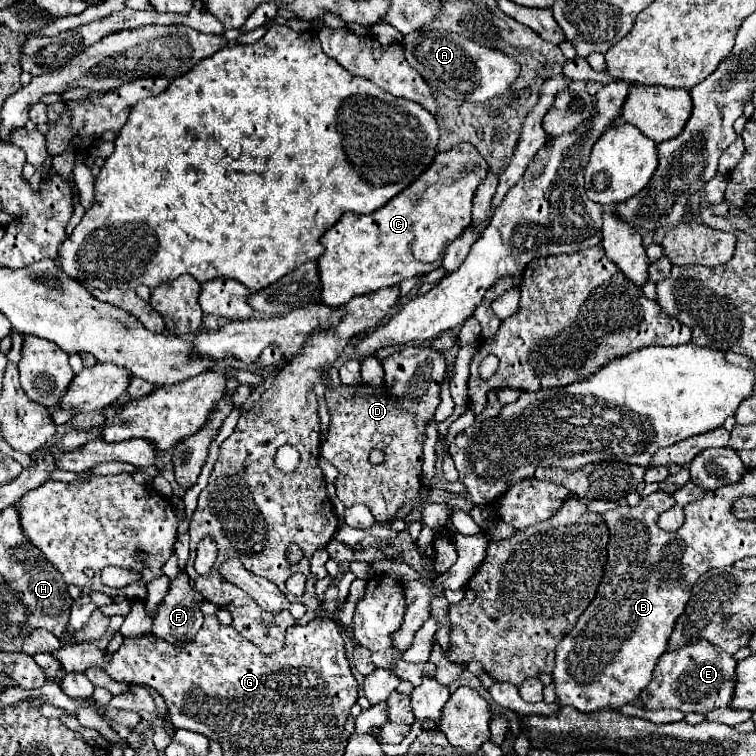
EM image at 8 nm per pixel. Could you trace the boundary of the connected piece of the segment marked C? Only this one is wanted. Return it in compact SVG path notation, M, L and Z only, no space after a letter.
M462 144L450 152L440 152L430 170L382 210L372 214L346 212L320 238L324 246L324 254L316 260L322 282L320 300L328 306L342 306L354 296L396 286L402 280L438 268L446 246L472 222L474 190L486 170L488 164L474 146Z

